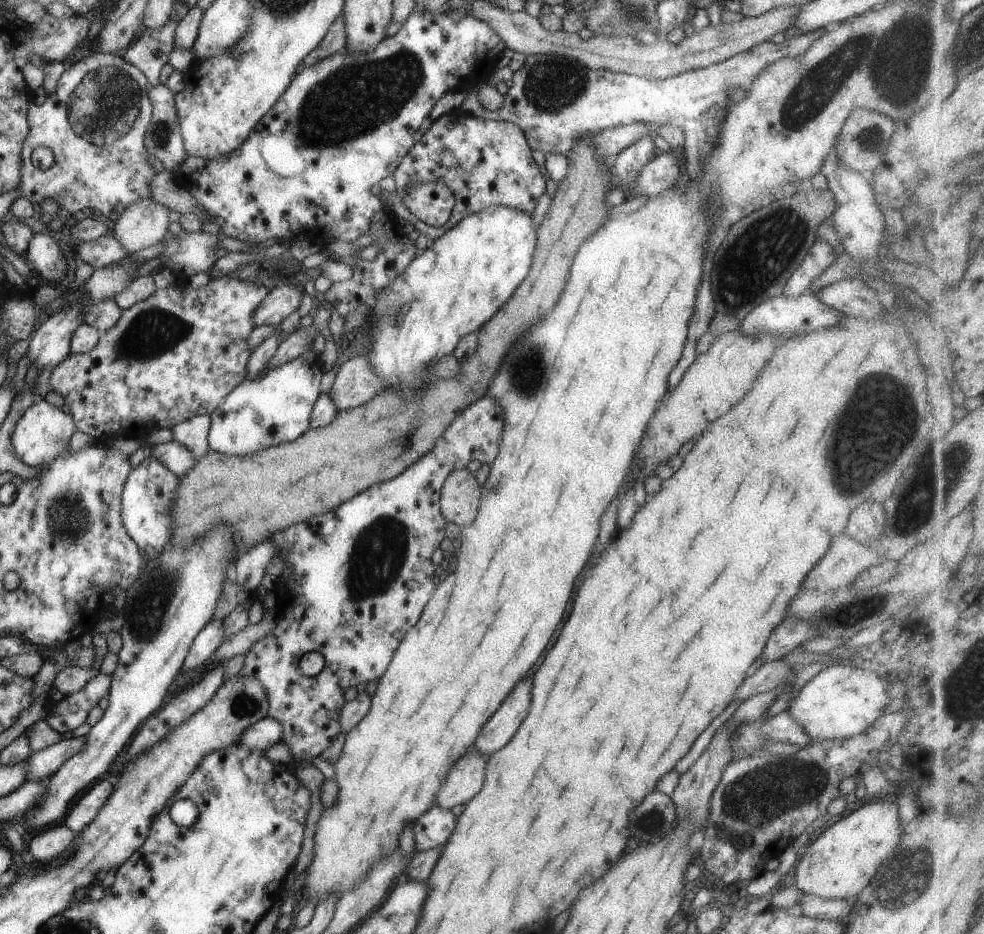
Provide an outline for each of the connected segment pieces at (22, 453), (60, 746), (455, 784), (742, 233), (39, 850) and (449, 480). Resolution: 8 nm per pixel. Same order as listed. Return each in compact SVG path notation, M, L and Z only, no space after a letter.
M39 398L22 412L10 441L21 462L27 466L39 468L68 450L69 438L75 430L69 413L65 414L59 408L47 403L44 398Z
M86 735L59 739L59 742L30 753L25 759L25 781L36 781L43 777L50 777L59 767L74 754L77 754L85 744Z
M473 749L460 756L449 767L445 780L442 780L434 797L435 806L450 809L473 798L481 790L487 759L487 756Z
M803 188L803 192L797 192L787 198L779 198L771 202L765 208L759 208L747 216L743 216L739 222L735 222L729 230L719 248L713 254L713 268L711 268L710 291L712 294L715 312L735 315L741 320L752 308L759 306L771 297L782 294L785 281L791 276L794 268L805 256L806 250L816 241L816 230L823 219L831 216L836 204L832 192L829 189Z
M58 823L35 834L29 840L27 850L35 860L49 860L49 858L57 856L63 848L67 848L69 842L73 840L73 836L75 836L73 832L69 832L66 826Z
M468 469L451 471L440 487L438 503L443 518L467 527L477 514L480 494L480 484Z

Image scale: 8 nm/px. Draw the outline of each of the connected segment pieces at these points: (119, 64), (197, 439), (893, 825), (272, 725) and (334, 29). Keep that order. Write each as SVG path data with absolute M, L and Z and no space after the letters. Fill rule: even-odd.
M85 53L69 61L45 102L28 104L30 130L20 150L22 168L16 189L18 196L25 197L35 206L43 198L52 198L67 215L83 208L99 210L109 225L119 218L127 205L151 198L150 180L156 173L149 165L151 156L144 145L144 134L152 111L149 88L145 75L136 66L113 53ZM36 146L47 146L53 153L50 168L40 170L31 164L29 155Z
M195 415L184 421L172 425L170 428L173 439L186 446L194 456L195 460L209 452L208 430L210 427L209 415Z
M879 797L865 799L856 810L839 818L803 850L791 884L805 895L822 899L853 900L857 892L875 879L881 862L899 844L898 806Z
M263 717L248 726L238 738L237 745L253 751L266 751L270 746L279 742L282 733L281 723L273 717Z
M341 14L336 16L336 19L329 25L325 36L317 43L315 48L312 48L300 63L297 64L291 78L293 78L301 69L315 64L322 58L329 56L335 52L344 50L345 42L345 29L344 29L344 16Z

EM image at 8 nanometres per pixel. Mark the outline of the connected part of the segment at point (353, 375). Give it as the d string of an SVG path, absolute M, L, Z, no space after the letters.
M361 355L340 364L327 394L343 410L365 404L385 388L386 384L374 375L369 361Z

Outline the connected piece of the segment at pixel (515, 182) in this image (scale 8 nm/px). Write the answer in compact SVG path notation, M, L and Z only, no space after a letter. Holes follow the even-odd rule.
M461 108L438 116L422 134L419 142L401 159L391 176L396 190L391 193L381 190L377 198L383 205L390 206L395 219L399 222L408 220L414 225L414 230L418 230L429 242L433 242L464 216L485 207L501 205L531 213L539 196L550 188L531 157L531 149L522 130L516 124L483 120ZM435 180L444 182L454 198L449 218L438 227L417 220L401 201L405 186Z

